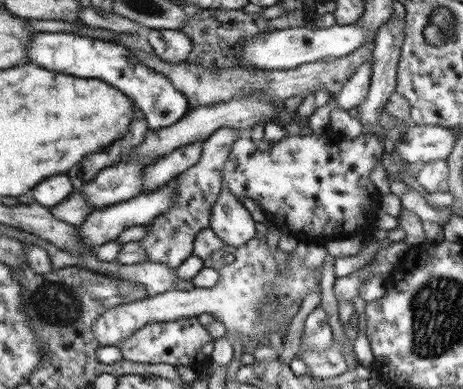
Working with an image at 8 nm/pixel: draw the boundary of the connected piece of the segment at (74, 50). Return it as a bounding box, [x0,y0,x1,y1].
[27,33,188,129]

